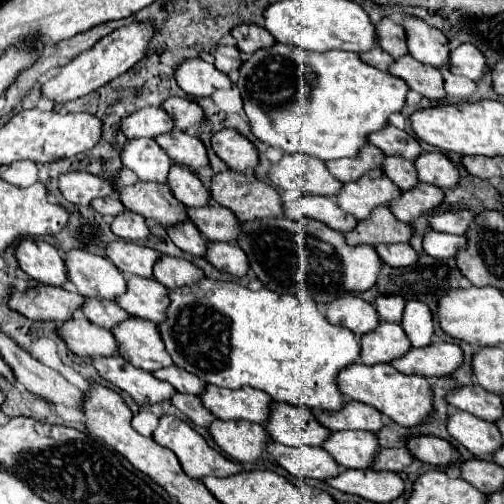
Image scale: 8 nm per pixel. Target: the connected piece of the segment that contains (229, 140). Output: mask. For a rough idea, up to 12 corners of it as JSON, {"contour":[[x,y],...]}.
{"contour":[[235,129],[211,137],[215,153],[229,169],[253,173],[259,165],[255,145]]}

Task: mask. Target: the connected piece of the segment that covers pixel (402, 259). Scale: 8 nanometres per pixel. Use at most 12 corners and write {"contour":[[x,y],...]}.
{"contour":[[405,243],[375,251],[391,267],[411,267],[419,253]]}

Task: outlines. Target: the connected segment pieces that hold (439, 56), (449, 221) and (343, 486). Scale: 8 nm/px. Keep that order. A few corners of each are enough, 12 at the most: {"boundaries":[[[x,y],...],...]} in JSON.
{"boundaries":[[[405,17],[409,53],[435,69],[447,67],[451,47],[439,29]],[[467,209],[433,213],[433,231],[465,235],[475,221]],[[345,469],[325,481],[373,503],[405,493],[393,471]]]}

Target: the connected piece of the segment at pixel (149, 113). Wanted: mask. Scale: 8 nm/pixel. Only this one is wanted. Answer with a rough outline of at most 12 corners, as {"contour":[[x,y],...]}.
{"contour":[[159,107],[125,117],[121,131],[129,139],[165,135],[173,121]]}

